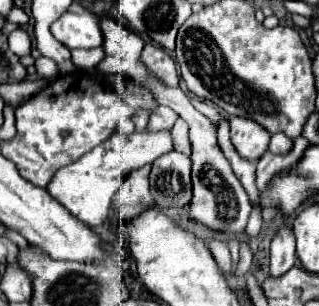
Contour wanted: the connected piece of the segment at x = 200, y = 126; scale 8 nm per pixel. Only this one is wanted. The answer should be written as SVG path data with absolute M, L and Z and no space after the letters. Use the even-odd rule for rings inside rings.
M150 84L156 100L162 106L172 108L174 112L178 112L190 126L190 144L192 144L192 200L188 204L188 218L208 226L214 232L226 234L228 238L238 238L246 224L248 224L248 216L252 212L248 194L244 192L240 180L234 176L230 162L226 160L226 156L222 154L220 146L218 146L218 138L216 138L216 128L214 124L200 114L190 98L180 90L180 88L162 88L160 84Z

